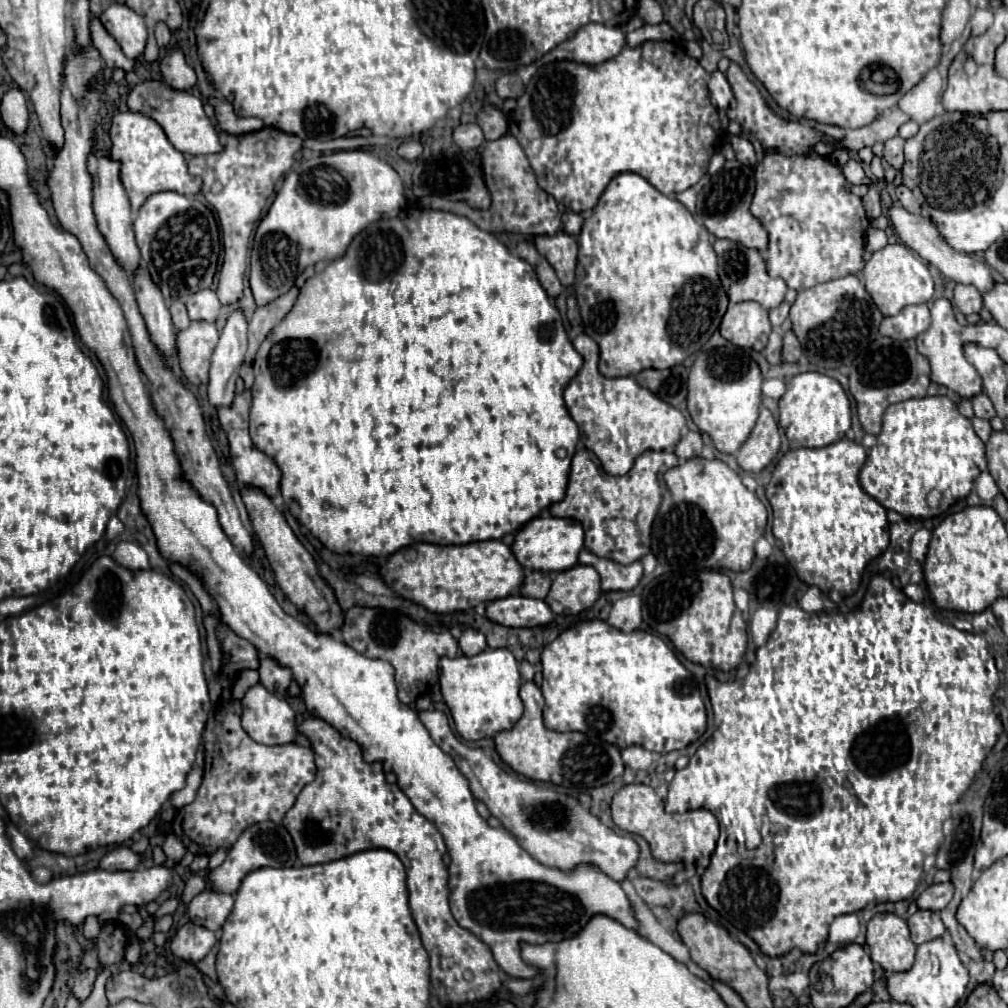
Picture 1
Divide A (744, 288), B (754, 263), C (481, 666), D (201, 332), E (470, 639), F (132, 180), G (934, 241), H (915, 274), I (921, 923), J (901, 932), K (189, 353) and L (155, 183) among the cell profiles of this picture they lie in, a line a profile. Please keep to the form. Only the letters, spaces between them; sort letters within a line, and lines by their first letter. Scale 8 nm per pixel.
A B
C
D K
E
F L
G
H
I
J

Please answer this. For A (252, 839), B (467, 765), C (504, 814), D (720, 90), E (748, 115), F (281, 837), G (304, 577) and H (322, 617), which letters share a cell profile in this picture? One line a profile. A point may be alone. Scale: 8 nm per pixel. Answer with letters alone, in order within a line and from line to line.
A F
B C
D
E
G H

